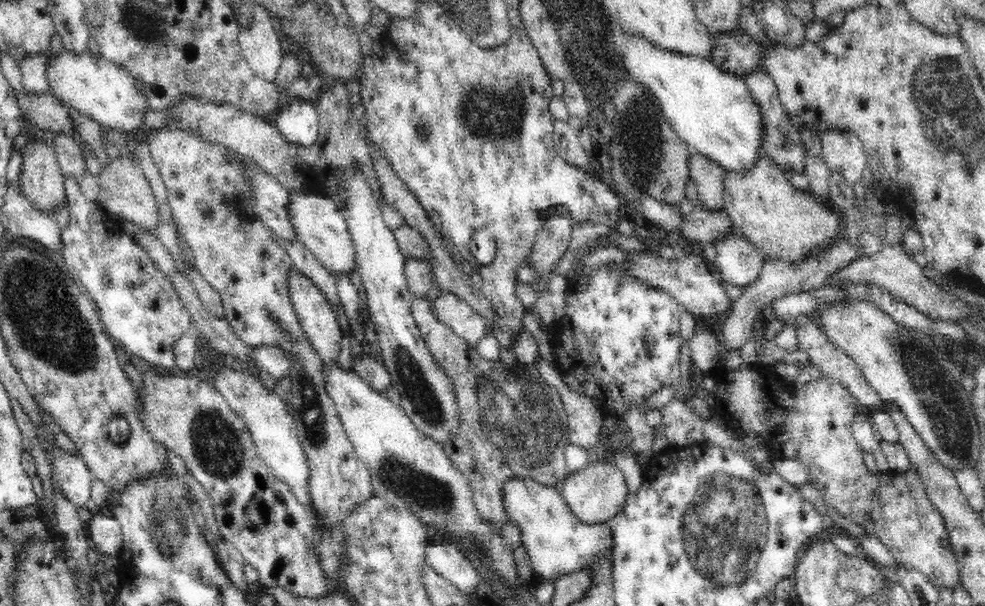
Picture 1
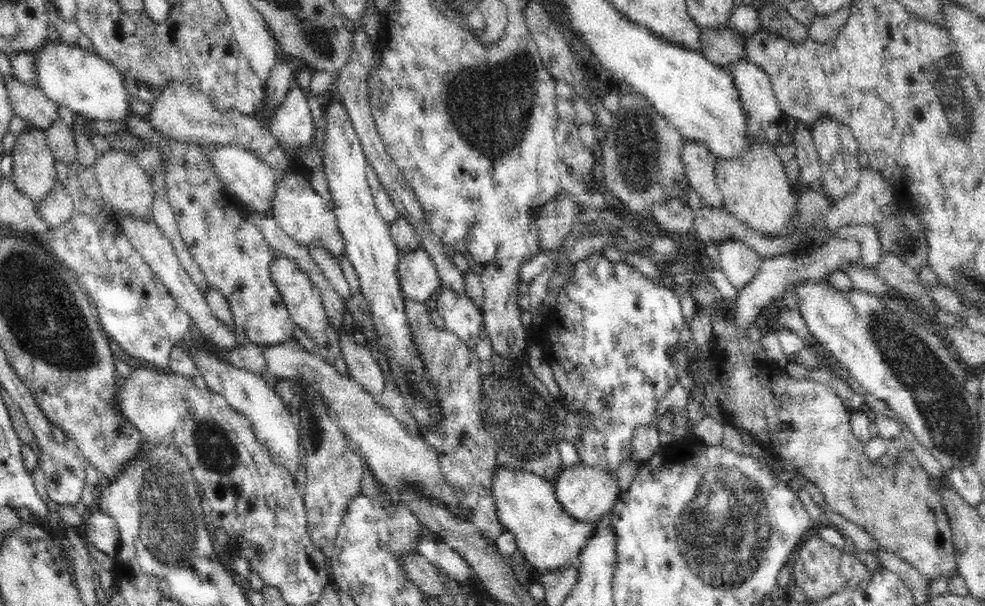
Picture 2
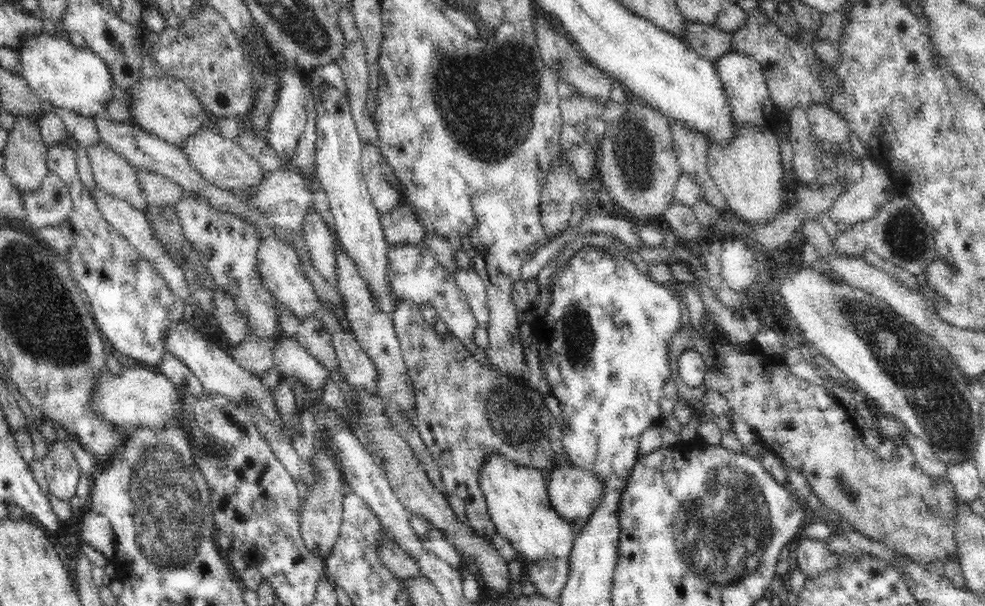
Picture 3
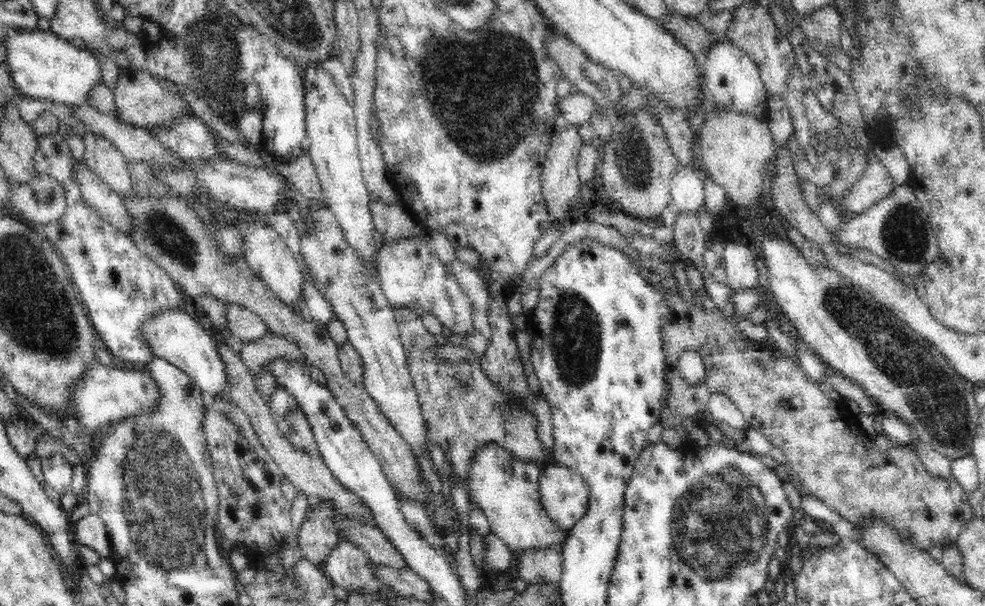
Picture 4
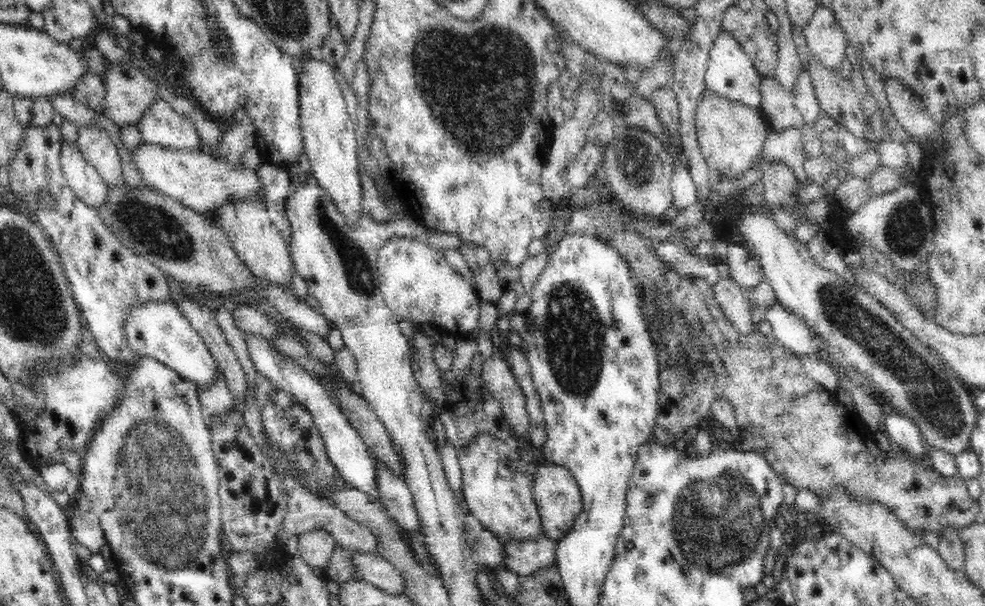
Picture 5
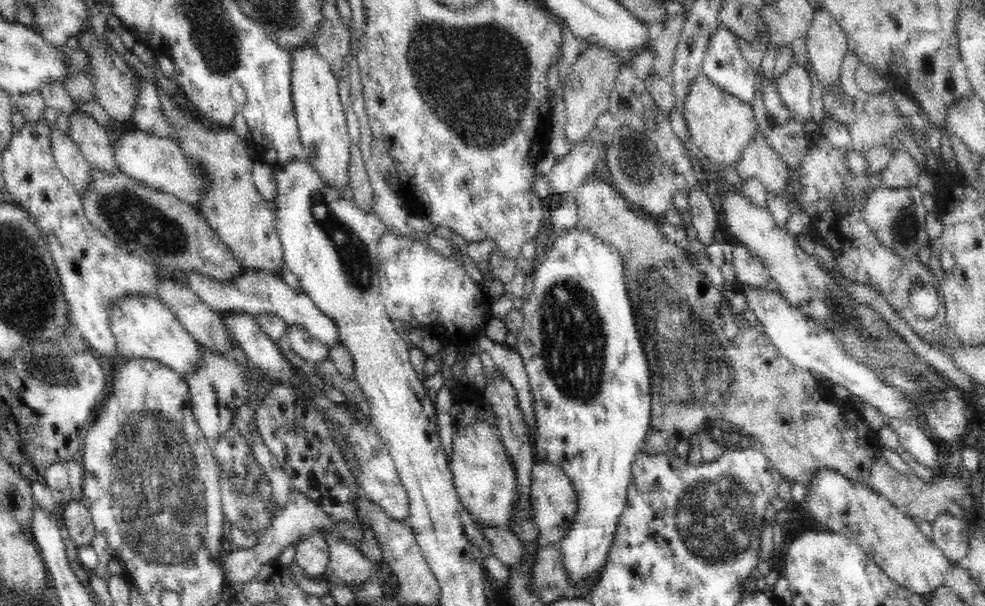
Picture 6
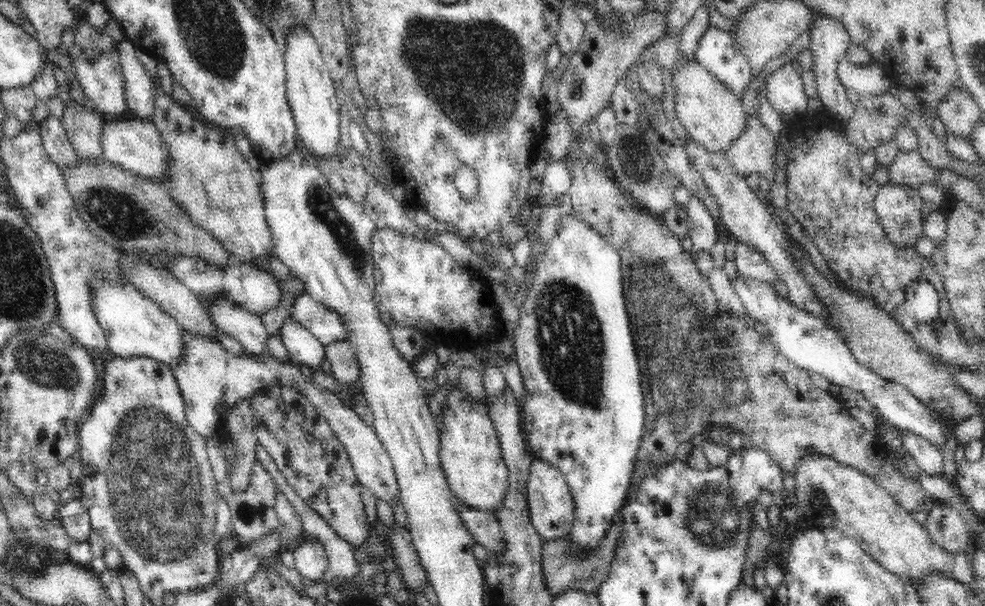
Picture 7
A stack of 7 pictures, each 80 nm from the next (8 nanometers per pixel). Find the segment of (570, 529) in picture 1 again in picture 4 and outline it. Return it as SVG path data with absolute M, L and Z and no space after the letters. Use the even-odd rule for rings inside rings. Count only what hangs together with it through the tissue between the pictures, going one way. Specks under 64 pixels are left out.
M498 445L482 448L470 468L470 495L480 503L492 533L498 535L514 553L553 548L562 553L569 530L561 528L548 515L540 497L542 467L508 455Z

